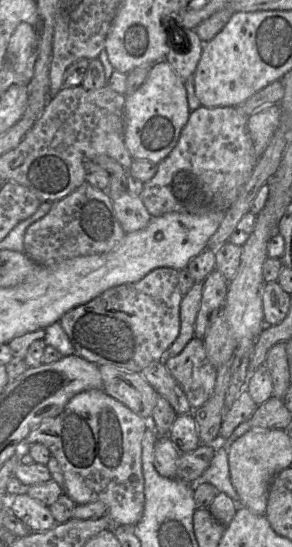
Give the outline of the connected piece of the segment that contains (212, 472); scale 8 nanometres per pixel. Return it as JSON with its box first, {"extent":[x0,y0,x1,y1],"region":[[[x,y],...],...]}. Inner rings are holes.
{"extent":[199,444,239,505],"region":[[[219,444],[215,450],[215,455],[199,481],[212,484],[218,492],[228,495],[239,505],[239,496],[233,487],[230,479],[228,462],[228,451]]]}

